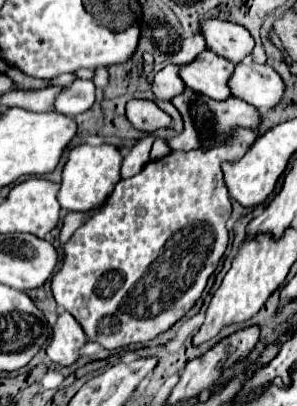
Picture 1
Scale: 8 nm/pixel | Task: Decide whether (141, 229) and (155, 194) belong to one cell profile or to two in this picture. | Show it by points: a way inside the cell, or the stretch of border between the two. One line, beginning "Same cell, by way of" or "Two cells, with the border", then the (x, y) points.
Same cell, by way of (150, 213)

